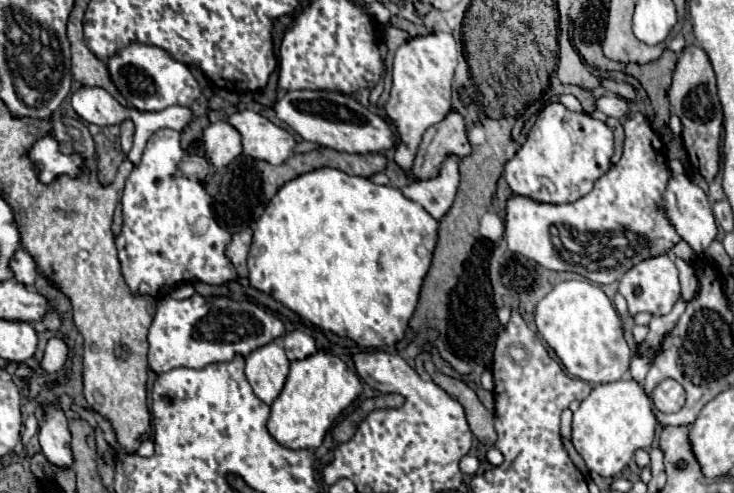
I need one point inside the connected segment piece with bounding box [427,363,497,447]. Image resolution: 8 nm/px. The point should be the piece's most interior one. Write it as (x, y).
(480, 420)

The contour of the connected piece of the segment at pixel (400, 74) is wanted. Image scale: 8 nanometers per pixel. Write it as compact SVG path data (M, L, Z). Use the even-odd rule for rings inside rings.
M431 33L425 37L413 37L403 43L393 61L393 87L389 101L385 103L387 117L399 131L399 145L395 147L395 161L409 171L423 133L433 123L439 123L451 109L453 73L457 67L457 45L451 33Z

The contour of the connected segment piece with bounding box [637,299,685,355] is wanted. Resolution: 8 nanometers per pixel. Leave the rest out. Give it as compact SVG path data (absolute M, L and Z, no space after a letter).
M679 299L673 307L673 311L669 315L663 317L653 317L649 323L649 333L645 337L645 341L641 343L641 349L637 351L637 355L645 355L645 351L653 351L661 345L661 341L665 339L665 335L675 327L677 319L681 317L681 313L685 311L685 301Z

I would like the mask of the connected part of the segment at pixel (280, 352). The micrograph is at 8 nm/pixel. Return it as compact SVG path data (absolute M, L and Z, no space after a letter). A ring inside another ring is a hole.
M267 343L247 355L245 377L255 391L255 395L271 405L281 393L289 373L289 361L281 345Z

